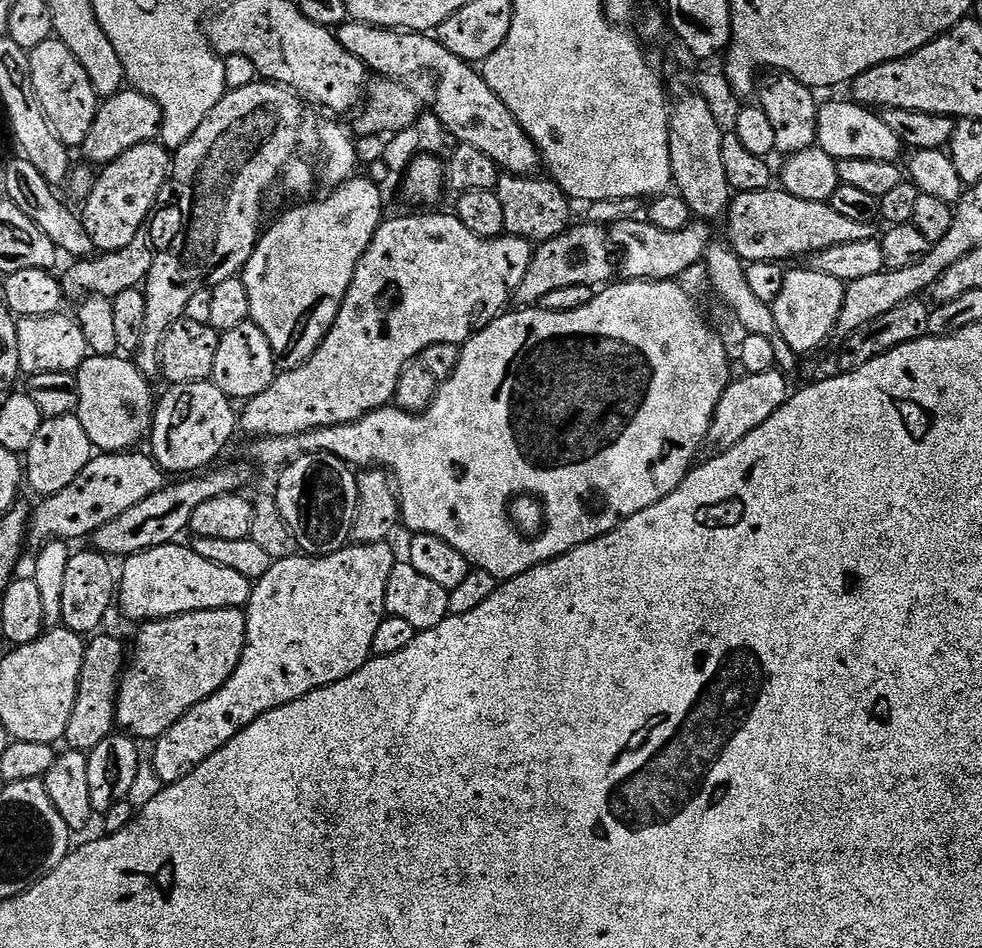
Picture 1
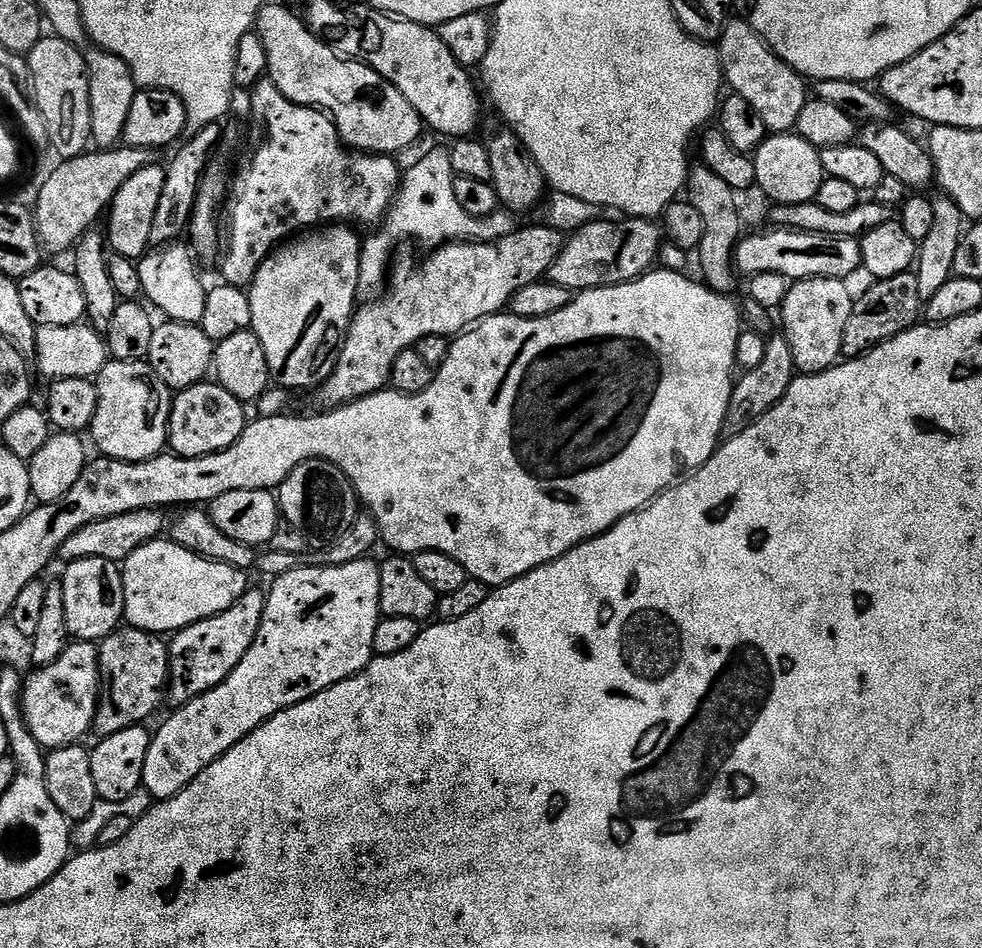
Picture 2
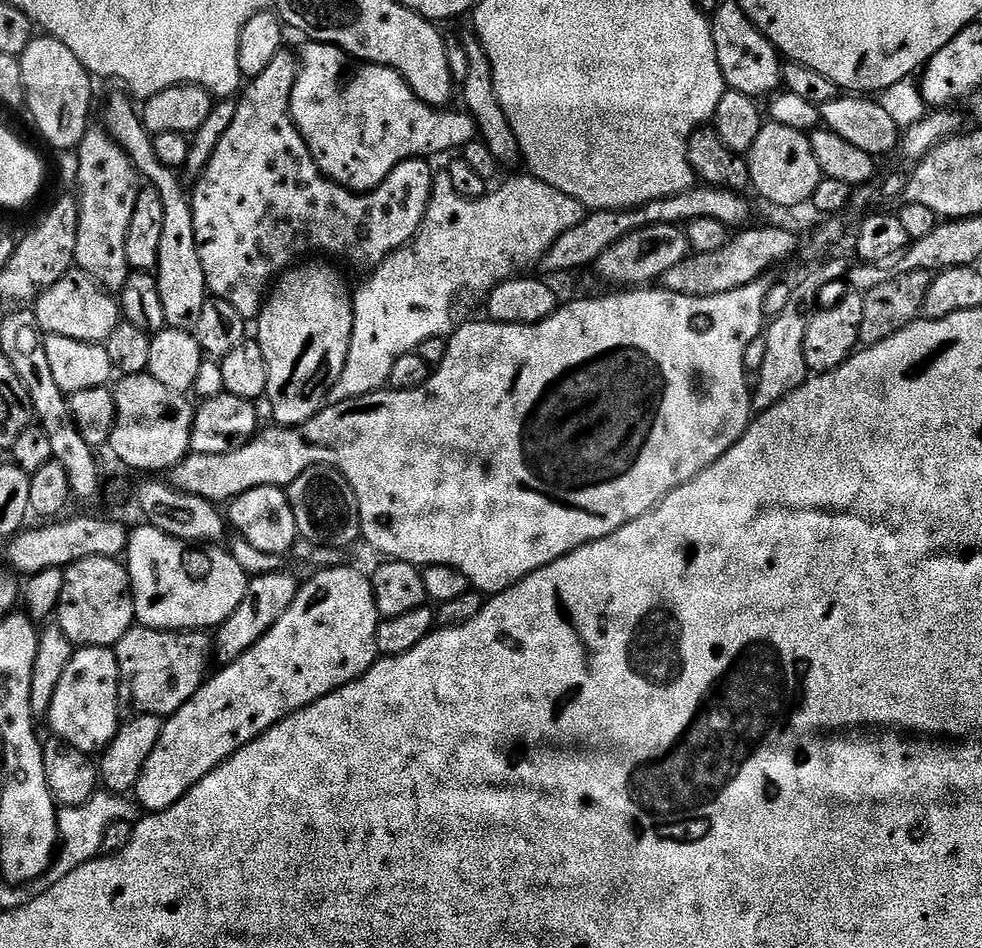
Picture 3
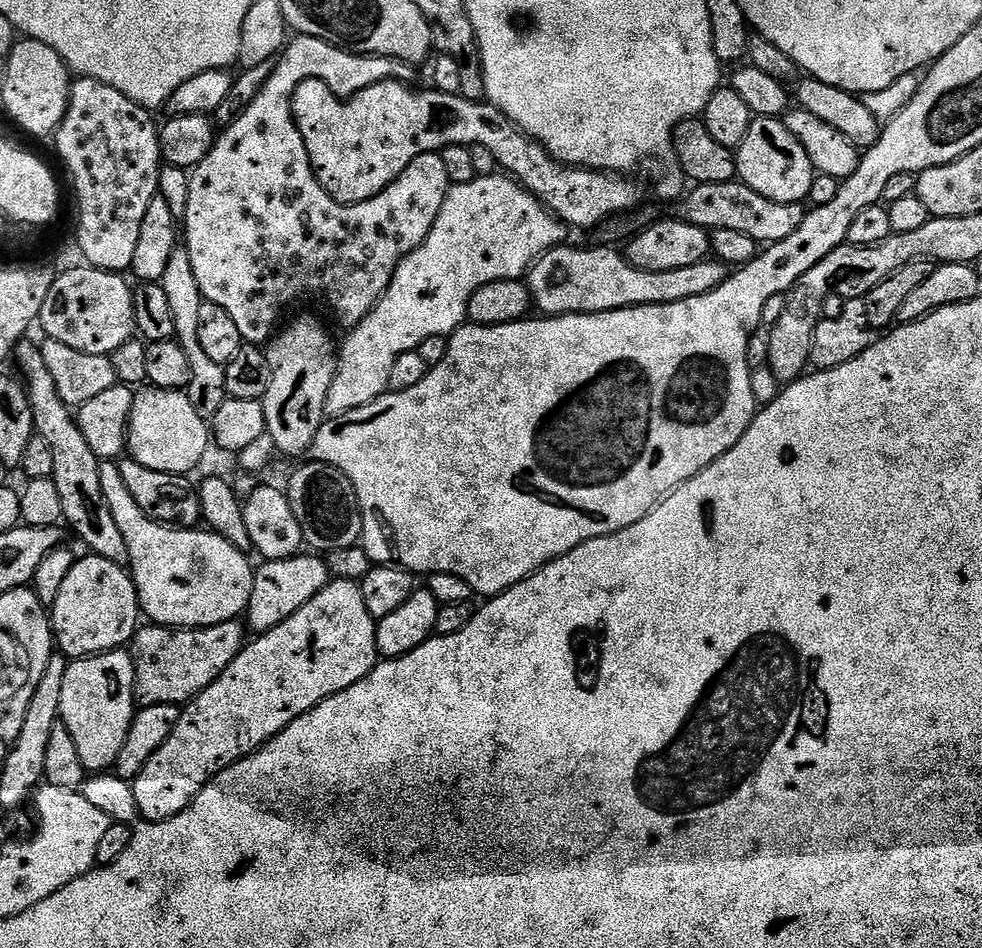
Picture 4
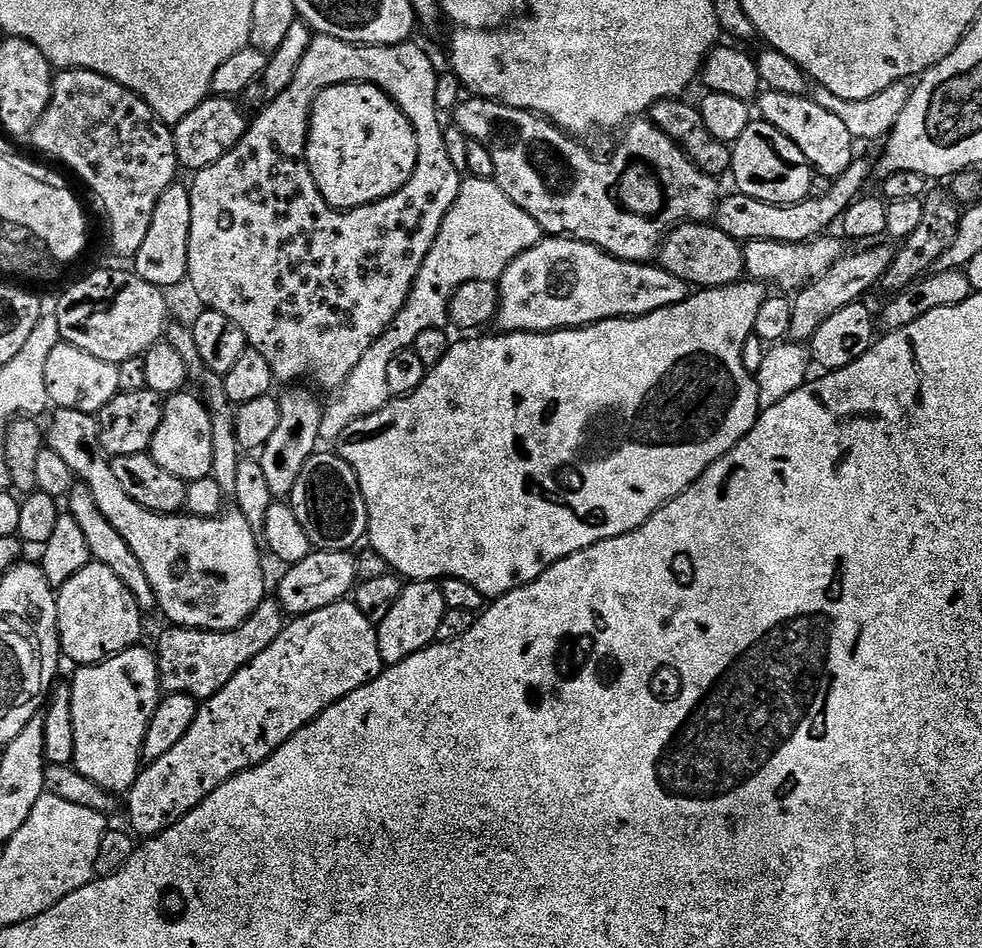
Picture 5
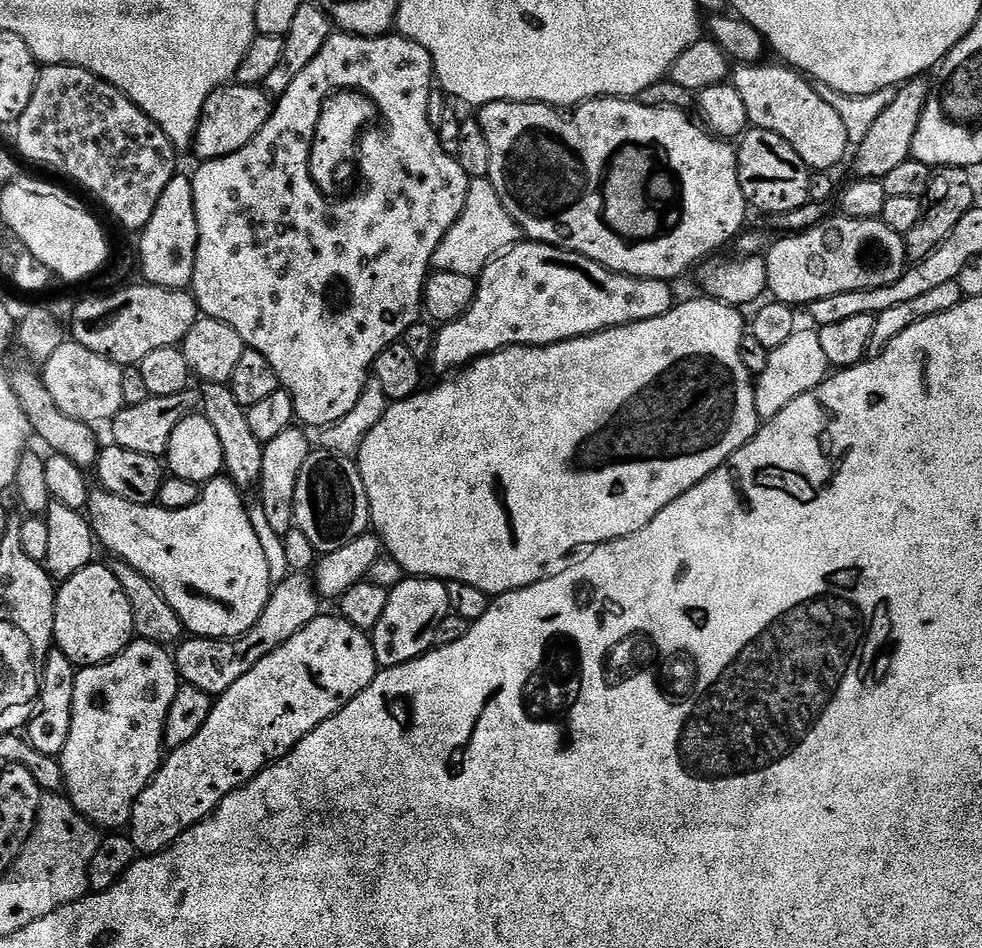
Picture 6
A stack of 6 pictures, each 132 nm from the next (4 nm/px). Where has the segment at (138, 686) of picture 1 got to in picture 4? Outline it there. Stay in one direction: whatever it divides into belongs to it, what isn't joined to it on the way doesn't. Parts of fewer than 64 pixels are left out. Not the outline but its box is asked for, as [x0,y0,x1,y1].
[246,554,330,634]

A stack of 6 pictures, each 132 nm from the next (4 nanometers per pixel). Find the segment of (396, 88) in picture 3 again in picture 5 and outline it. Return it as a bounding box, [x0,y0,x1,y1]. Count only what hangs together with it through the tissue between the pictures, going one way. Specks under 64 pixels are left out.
[304,84,722,264]

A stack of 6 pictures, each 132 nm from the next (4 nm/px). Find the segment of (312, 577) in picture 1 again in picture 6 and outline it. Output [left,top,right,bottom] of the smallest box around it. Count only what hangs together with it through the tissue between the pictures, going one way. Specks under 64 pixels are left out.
[130,614,378,856]

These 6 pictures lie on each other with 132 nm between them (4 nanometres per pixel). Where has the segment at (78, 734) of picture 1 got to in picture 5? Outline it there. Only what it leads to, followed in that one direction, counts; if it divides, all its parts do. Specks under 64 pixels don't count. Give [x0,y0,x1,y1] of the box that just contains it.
[154,598,286,702]

